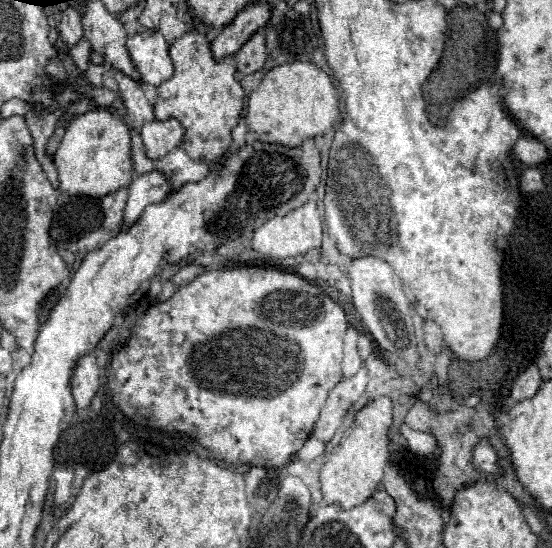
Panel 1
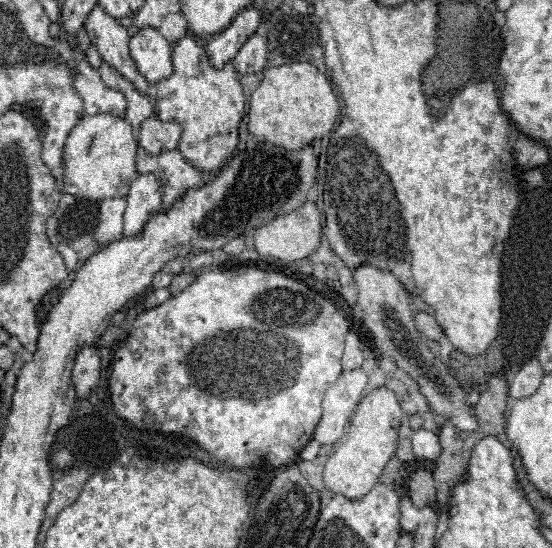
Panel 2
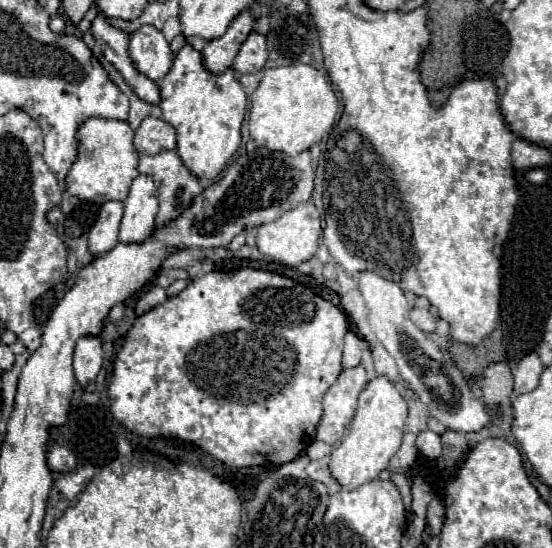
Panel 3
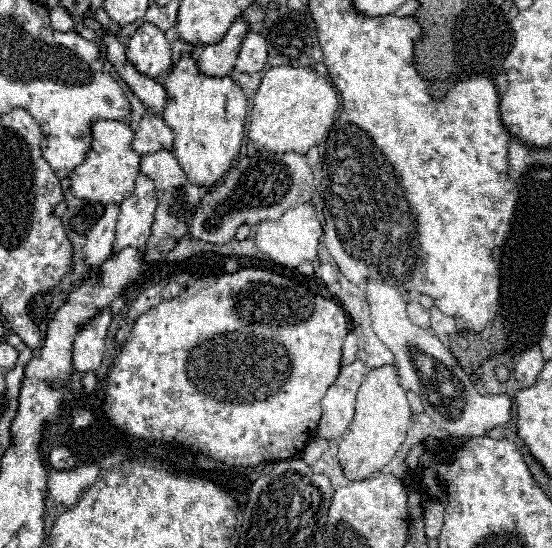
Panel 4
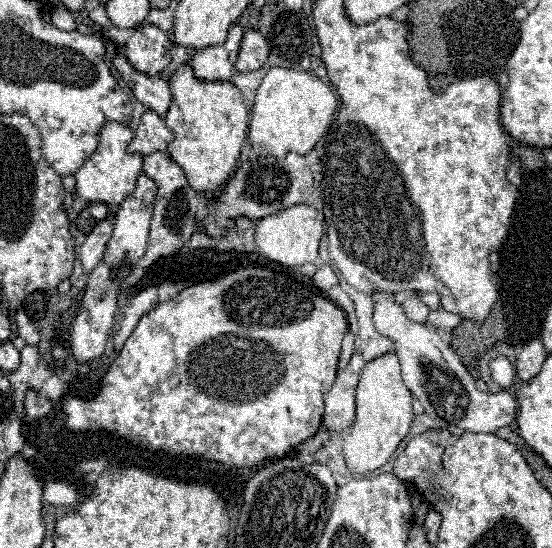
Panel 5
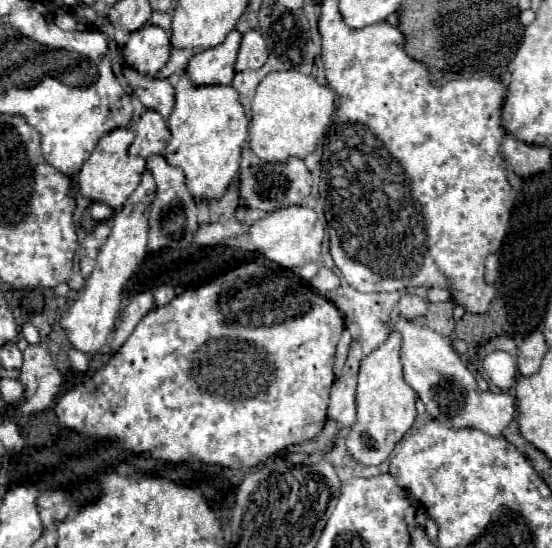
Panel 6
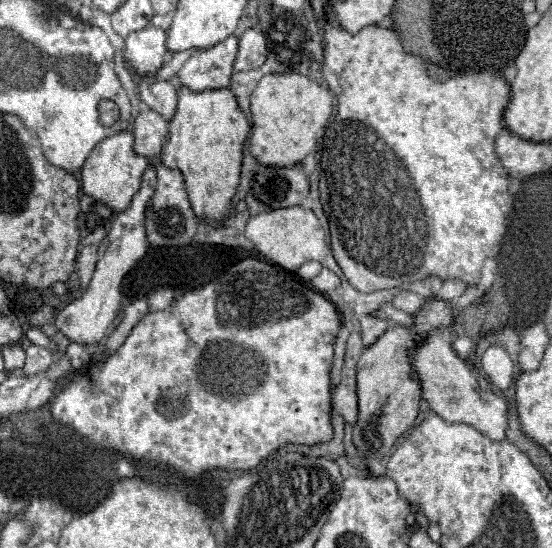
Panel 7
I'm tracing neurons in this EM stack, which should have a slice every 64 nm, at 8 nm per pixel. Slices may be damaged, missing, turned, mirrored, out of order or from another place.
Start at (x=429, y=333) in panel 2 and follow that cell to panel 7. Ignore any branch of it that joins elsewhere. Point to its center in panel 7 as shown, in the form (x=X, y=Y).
(x=407, y=301)

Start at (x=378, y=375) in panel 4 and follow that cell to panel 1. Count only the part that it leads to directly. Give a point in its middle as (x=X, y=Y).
(x=353, y=474)

